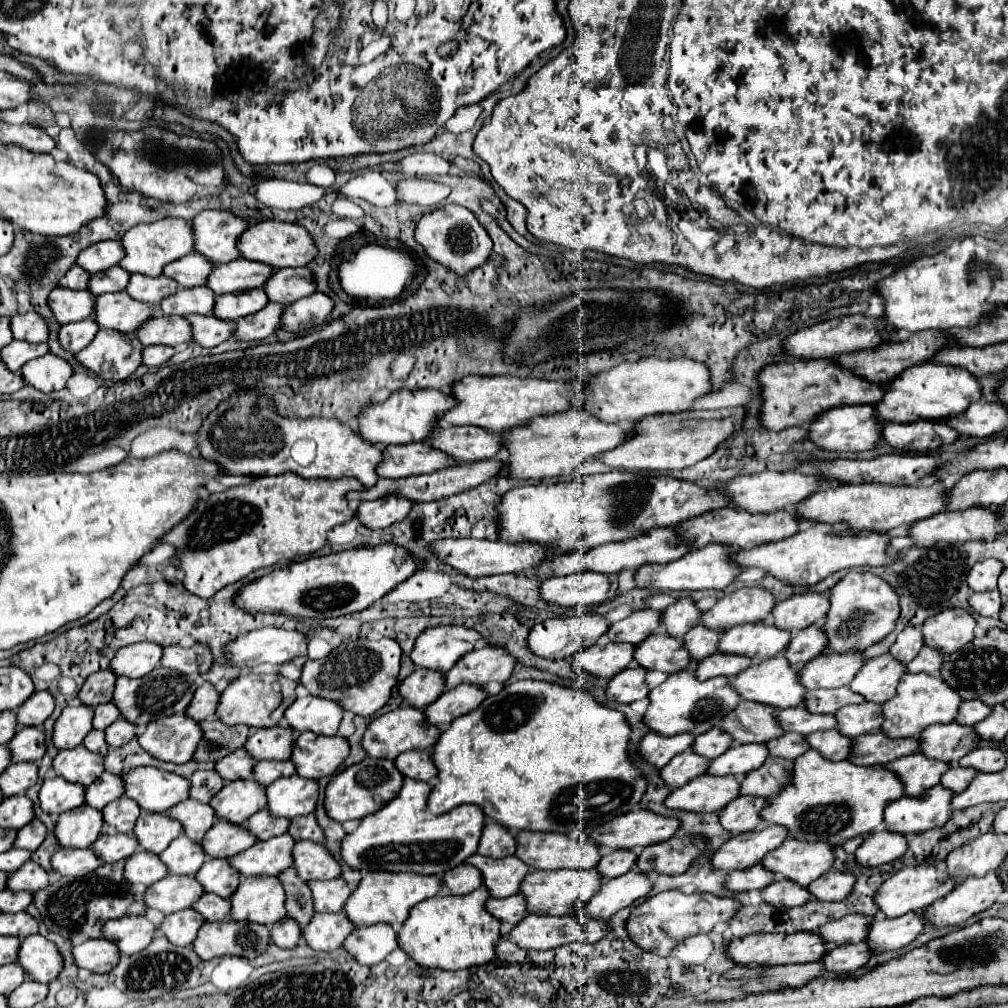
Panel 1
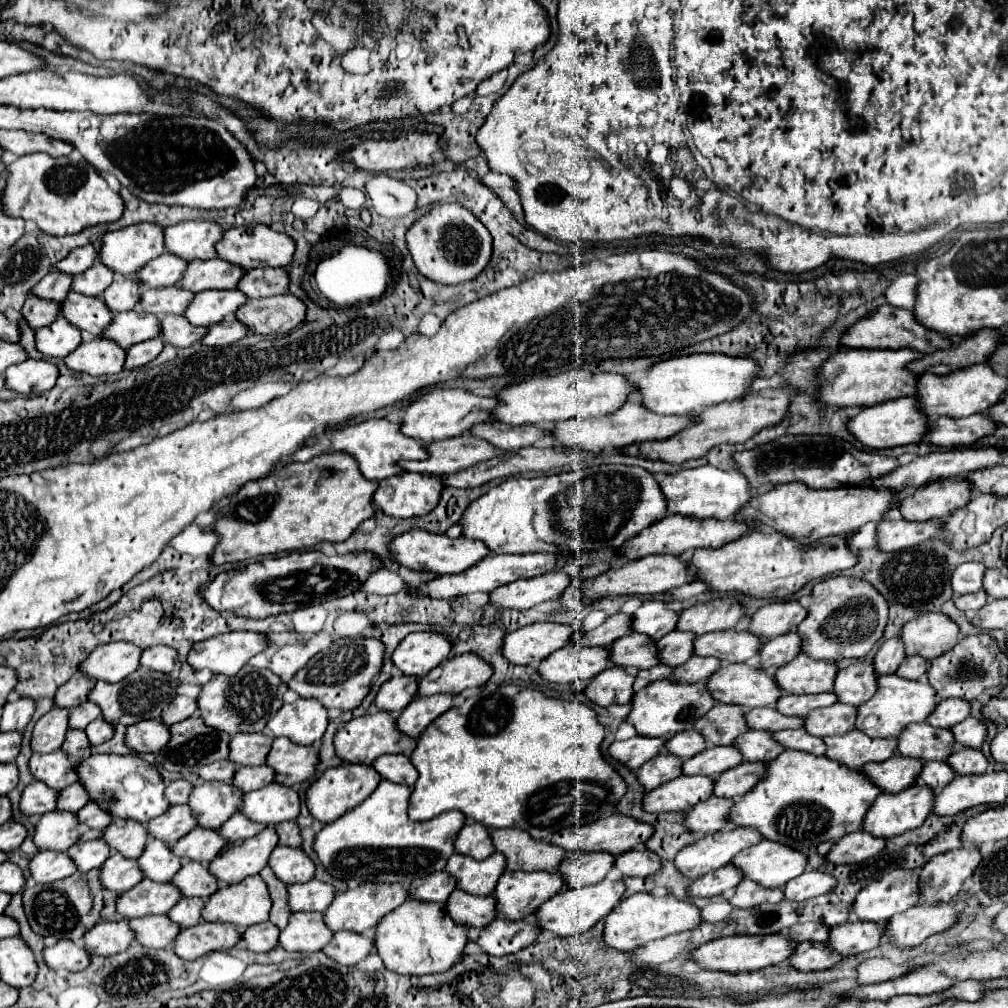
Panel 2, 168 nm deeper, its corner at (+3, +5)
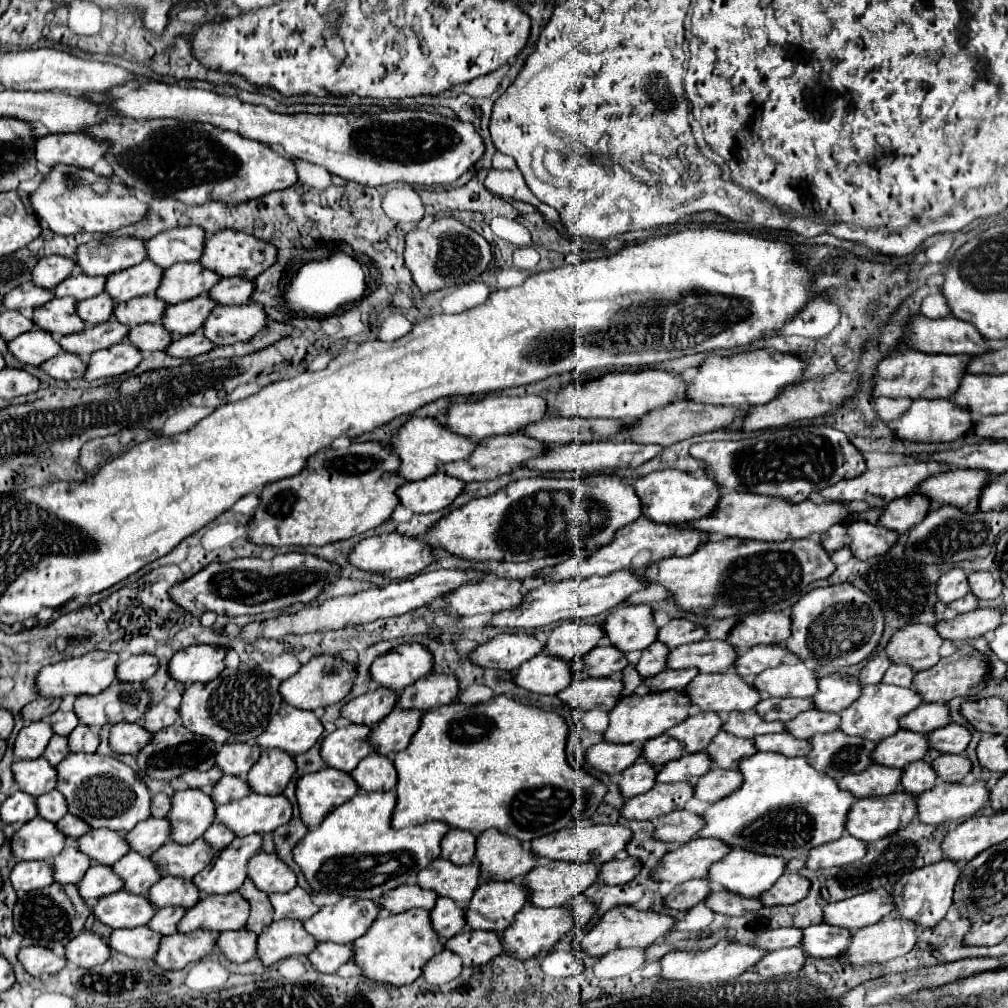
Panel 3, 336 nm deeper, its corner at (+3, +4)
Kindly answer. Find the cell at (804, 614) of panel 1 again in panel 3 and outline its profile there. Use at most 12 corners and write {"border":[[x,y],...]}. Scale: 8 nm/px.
{"border":[[748,614],[728,634],[744,652],[756,644],[784,644],[790,618]]}

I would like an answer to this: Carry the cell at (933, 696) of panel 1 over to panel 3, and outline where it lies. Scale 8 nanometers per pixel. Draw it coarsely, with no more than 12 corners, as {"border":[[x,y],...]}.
{"border":[[864,686],[840,712],[848,736],[880,742],[922,698],[912,688]]}

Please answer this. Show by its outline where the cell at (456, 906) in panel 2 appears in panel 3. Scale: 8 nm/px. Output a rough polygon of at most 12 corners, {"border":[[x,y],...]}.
{"border":[[450,898],[436,900],[430,922],[440,940],[466,926],[464,910]]}

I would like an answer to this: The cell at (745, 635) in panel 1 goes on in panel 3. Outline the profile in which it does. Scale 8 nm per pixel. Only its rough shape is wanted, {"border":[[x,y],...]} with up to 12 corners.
{"border":[[726,640],[670,650],[666,668],[726,672],[738,652]]}

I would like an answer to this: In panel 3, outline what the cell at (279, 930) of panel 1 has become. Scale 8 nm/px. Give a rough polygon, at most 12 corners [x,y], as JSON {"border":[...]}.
{"border":[[222,932],[216,948],[234,964],[256,956],[256,934]]}

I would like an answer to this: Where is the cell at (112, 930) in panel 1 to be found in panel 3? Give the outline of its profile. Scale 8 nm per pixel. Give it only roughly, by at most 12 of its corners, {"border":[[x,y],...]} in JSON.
{"border":[[84,930],[68,942],[64,958],[92,968],[110,958],[110,946]]}

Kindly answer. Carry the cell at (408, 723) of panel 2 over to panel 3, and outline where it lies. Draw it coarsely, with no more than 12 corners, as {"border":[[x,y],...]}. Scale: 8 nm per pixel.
{"border":[[392,710],[370,728],[374,752],[404,750],[422,712]]}

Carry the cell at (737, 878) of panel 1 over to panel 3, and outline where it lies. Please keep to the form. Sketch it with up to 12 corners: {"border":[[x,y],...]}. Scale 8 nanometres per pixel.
{"border":[[708,878],[678,884],[664,906],[690,910],[710,894]]}

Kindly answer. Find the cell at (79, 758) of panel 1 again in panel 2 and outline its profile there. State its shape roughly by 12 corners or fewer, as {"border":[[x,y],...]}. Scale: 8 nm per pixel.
{"border":[[62,749],[34,753],[34,779],[58,791],[78,781],[76,765]]}

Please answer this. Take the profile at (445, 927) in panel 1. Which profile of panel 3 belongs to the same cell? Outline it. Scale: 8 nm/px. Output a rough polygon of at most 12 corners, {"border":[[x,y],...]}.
{"border":[[428,910],[380,916],[352,942],[362,978],[406,986],[444,946]]}

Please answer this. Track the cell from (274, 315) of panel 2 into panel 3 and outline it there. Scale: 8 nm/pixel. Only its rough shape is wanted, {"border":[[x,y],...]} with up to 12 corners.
{"border":[[258,304],[216,306],[202,334],[214,346],[250,340],[266,328]]}

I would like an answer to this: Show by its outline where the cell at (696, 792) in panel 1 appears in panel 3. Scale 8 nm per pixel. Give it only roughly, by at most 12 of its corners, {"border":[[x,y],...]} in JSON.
{"border":[[688,782],[656,784],[624,802],[626,820],[652,820],[682,810]]}

